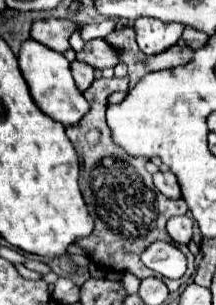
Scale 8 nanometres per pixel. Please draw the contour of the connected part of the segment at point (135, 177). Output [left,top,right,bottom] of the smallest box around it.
[66,76,188,280]

